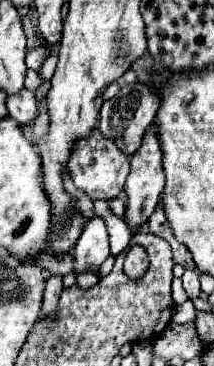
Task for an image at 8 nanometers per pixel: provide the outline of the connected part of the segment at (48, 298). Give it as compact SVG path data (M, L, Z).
M52 275L48 281L46 281L46 289L44 289L44 295L42 295L42 313L40 313L40 319L52 315L52 319L56 317L56 307L58 307L58 299L60 299L60 293L62 293L62 277L60 275Z

